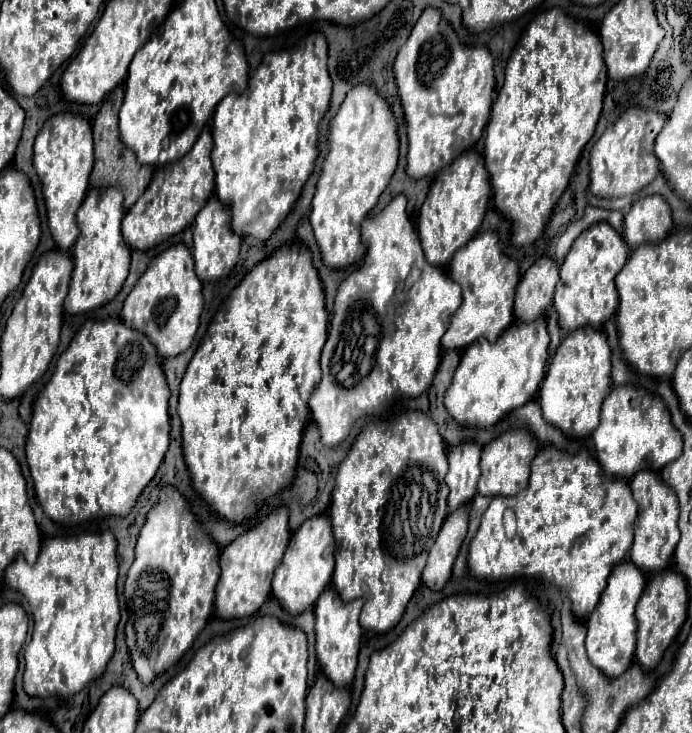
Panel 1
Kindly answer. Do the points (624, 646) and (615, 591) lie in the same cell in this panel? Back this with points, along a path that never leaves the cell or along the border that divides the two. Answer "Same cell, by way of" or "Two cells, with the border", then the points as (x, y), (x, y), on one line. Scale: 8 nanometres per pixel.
Same cell, by way of (618, 637)

